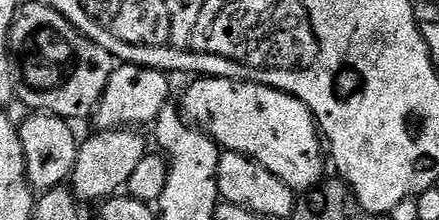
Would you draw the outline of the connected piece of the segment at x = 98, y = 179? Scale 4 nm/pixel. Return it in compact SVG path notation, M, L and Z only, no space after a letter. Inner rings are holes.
M116 129L94 132L86 140L80 142L75 171L69 180L70 186L76 195L83 201L102 201L112 195L122 192L126 188L129 177L133 177L133 169L141 165L141 161L149 154L149 139L135 129ZM148 143L148 147L147 147Z

